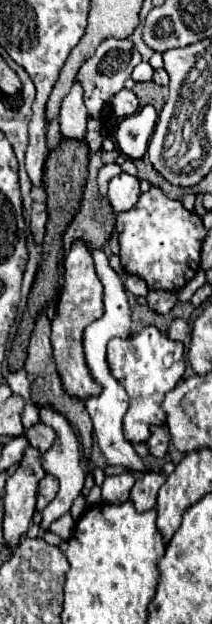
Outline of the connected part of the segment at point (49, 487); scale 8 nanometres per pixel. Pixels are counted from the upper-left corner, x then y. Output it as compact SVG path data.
M52 474L44 476L38 484L38 504L36 504L36 510L42 512L50 502L52 498L58 494L58 482L56 478L52 478Z

